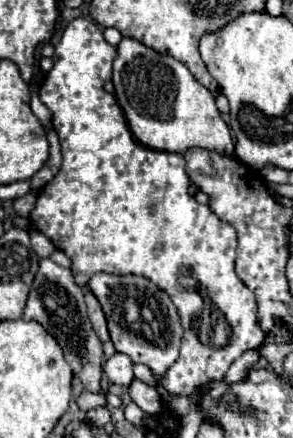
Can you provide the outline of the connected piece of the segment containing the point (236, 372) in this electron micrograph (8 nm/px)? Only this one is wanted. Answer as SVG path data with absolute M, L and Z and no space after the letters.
M246 350L238 360L232 362L230 370L226 372L226 380L228 380L230 384L242 380L242 378L248 374L248 370L250 370L254 364L258 364L258 360L260 360L260 352L258 352L258 350Z

